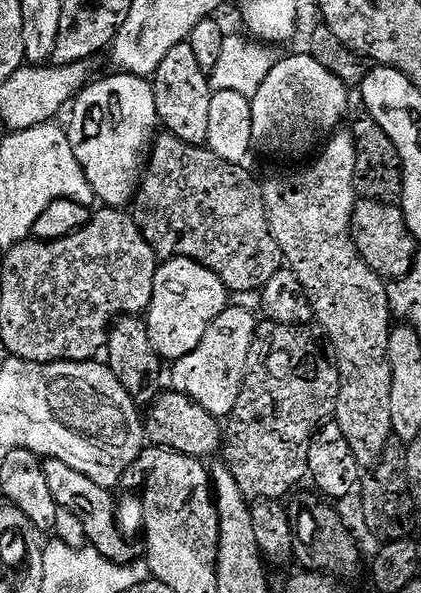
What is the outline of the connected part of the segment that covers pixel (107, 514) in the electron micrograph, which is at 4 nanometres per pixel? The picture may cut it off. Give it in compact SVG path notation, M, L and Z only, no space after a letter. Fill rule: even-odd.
M51 456L44 459L44 464L51 496L55 496L60 509L72 512L80 520L83 529L87 531L89 546L97 550L99 556L120 566L127 566L131 562L138 561L138 551L137 554L133 551L132 544L121 535L121 530L117 527L117 502L113 499L114 491L108 486L95 484L91 476L83 476L83 472L75 472L75 468Z

